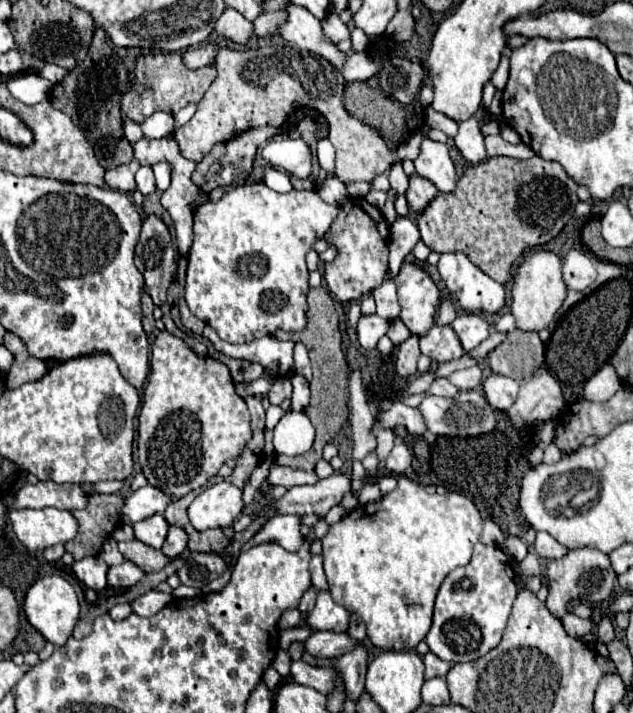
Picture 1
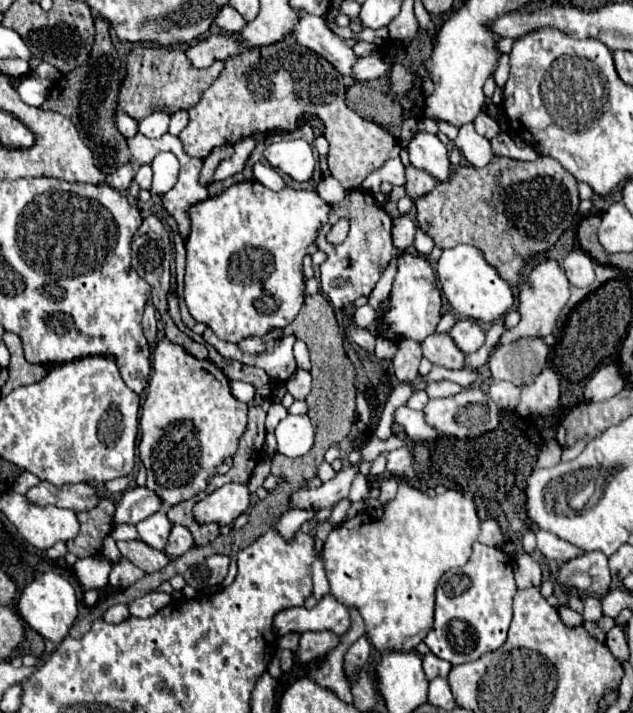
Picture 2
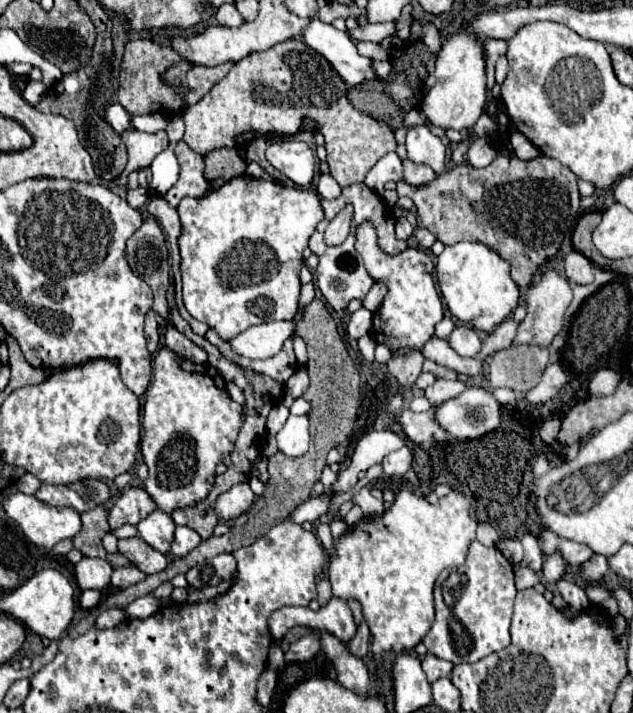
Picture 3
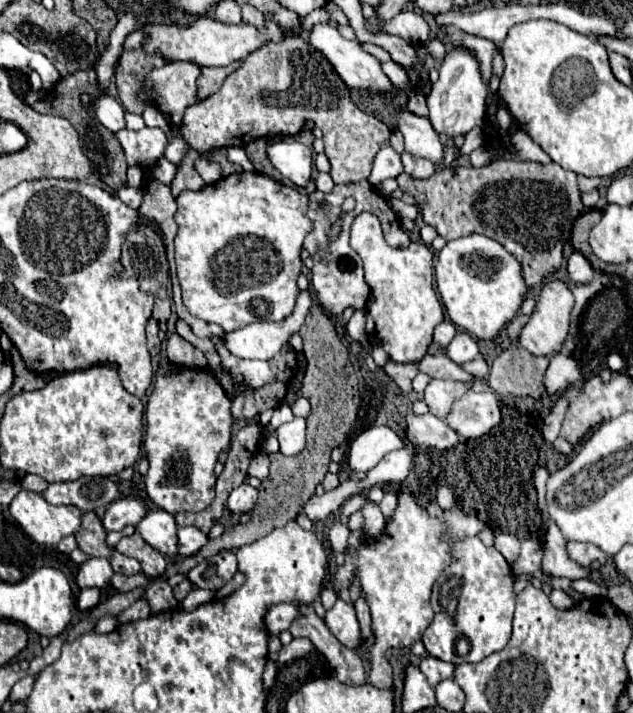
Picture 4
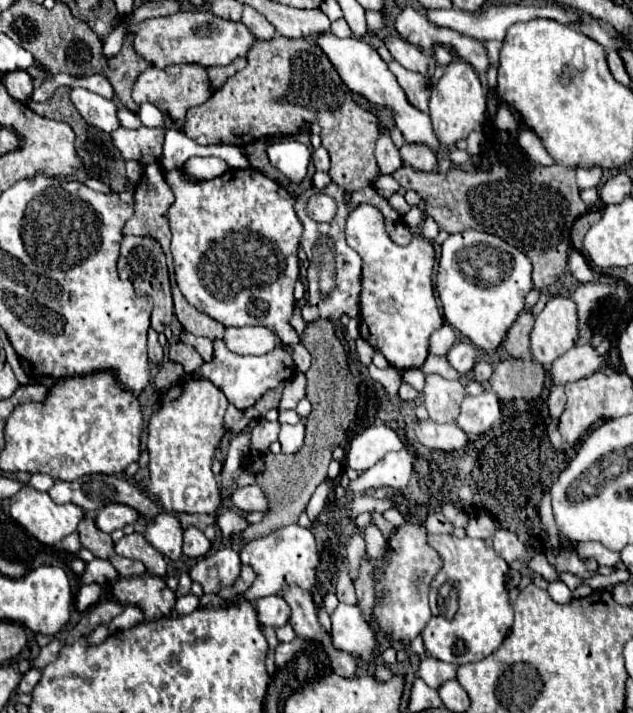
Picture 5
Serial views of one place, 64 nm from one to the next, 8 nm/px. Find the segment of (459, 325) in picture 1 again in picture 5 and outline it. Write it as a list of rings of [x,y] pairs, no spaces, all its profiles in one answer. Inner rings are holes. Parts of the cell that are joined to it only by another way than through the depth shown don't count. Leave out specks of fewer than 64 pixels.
[[[462,338],[460,342],[456,342],[450,350],[448,350],[448,360],[450,360],[450,364],[458,370],[458,372],[462,372],[462,374],[468,374],[470,370],[472,370],[472,366],[476,364],[476,354],[478,350],[476,350],[476,346],[470,342],[470,340],[466,340],[466,338]]]

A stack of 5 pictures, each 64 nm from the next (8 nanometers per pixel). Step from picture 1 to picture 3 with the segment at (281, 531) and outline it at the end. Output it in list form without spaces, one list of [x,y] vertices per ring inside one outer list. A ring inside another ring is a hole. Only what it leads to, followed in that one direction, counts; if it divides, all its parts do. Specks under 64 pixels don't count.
[[[322,494],[322,496],[310,496],[306,502],[302,502],[300,506],[296,506],[296,510],[290,514],[290,522],[294,524],[302,524],[302,522],[316,522],[330,504],[332,496],[330,494]]]

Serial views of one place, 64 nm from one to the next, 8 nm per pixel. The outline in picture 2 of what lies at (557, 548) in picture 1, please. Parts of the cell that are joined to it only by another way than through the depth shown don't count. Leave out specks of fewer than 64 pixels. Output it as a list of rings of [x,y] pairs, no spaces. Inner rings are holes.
[[[538,532],[538,550],[542,552],[542,556],[546,556],[548,560],[554,560],[554,562],[564,562],[564,560],[570,560],[578,554],[582,554],[580,548],[560,540],[558,536],[554,536],[552,532]]]

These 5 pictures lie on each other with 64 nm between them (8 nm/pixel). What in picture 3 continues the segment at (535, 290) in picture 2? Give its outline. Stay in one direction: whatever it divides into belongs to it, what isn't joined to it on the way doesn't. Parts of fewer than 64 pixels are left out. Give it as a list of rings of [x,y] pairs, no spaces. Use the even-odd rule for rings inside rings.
[[[546,268],[540,272],[540,276],[536,274],[532,286],[526,292],[526,318],[518,324],[516,336],[514,336],[514,344],[540,344],[540,346],[550,346],[550,342],[554,340],[554,336],[560,332],[562,328],[562,320],[564,320],[564,310],[568,308],[568,304],[572,302],[572,288],[568,284],[568,280],[564,276],[560,276],[556,270]]]

